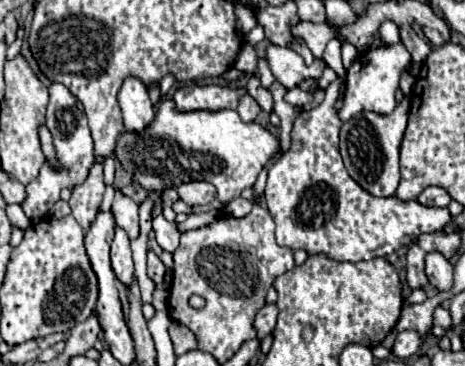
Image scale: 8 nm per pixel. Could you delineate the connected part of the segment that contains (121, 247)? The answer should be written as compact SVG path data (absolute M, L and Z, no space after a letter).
M117 228L115 238L111 242L111 266L115 270L115 276L119 282L129 286L133 282L133 258L131 258L131 248L129 248L129 238L127 232Z

